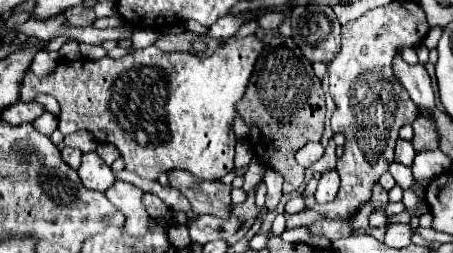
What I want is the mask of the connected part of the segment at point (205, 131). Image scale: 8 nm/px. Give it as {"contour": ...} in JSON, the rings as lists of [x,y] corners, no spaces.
{"contour":[[[249,35],[239,41],[235,41],[233,37],[225,39],[225,43],[211,57],[195,57],[191,53],[163,53],[155,45],[151,45],[121,59],[61,59],[53,73],[45,77],[33,75],[31,69],[25,71],[19,89],[19,101],[33,101],[39,93],[53,95],[61,105],[59,131],[63,135],[75,133],[79,129],[89,131],[99,143],[107,141],[115,145],[125,161],[125,169],[141,177],[157,179],[161,173],[183,169],[197,179],[215,181],[233,169],[235,135],[231,131],[231,125],[235,117],[235,103],[245,93],[245,83],[249,81],[249,75],[261,51],[263,42],[255,35]]]}

